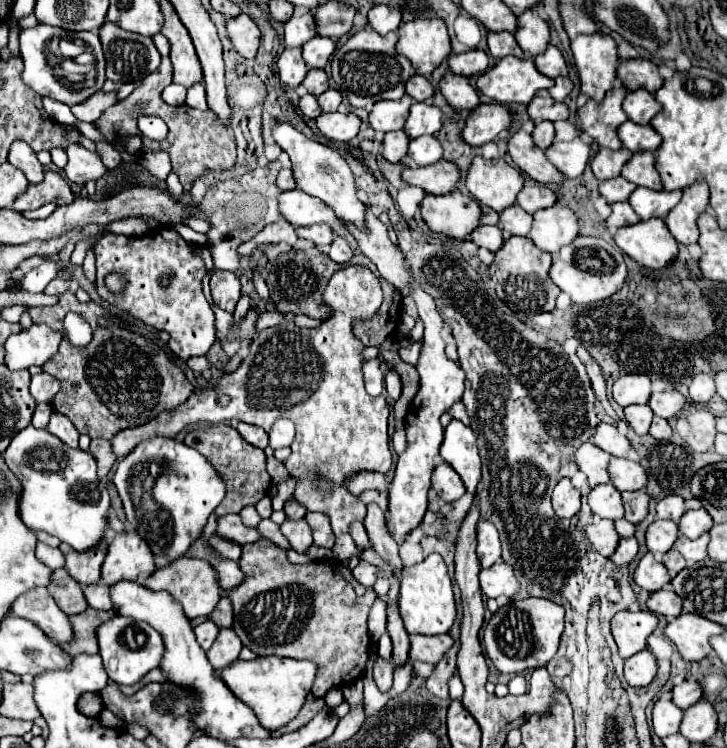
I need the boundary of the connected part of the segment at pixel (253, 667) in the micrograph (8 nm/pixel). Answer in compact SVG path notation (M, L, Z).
M266 656L266 658L254 658L254 660L236 660L226 670L222 670L222 680L226 686L234 692L236 698L240 698L244 704L248 704L260 724L266 730L278 730L286 726L304 706L306 696L314 684L318 666L310 660L292 660L292 658L278 658L278 656Z

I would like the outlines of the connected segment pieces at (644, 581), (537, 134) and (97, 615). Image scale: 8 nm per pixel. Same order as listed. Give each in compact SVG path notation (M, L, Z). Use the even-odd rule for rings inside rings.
M650 552L638 562L638 568L636 568L636 572L634 572L634 582L636 582L640 588L648 590L648 592L662 590L664 586L670 584L670 580L672 580L672 578L670 578L666 566L660 564L660 562L656 562Z
M548 120L536 124L536 128L534 128L534 132L532 132L532 138L534 138L534 144L536 144L538 148L546 150L546 148L552 144L552 140L554 140L554 124L548 122Z
M88 608L86 612L82 614L74 614L70 618L72 626L74 626L74 640L70 644L64 646L64 650L70 654L70 656L76 656L76 654L98 654L98 638L96 638L96 628L114 618L116 612L114 610L108 610L108 612L102 612L102 610L94 610L94 608Z

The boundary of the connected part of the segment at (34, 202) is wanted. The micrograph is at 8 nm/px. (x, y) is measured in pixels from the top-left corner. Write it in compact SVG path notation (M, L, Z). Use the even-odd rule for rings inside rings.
M46 172L44 180L40 184L30 184L26 194L18 196L14 202L14 210L22 212L22 210L36 210L48 202L54 204L70 204L74 202L74 194L66 182L66 178L60 172Z

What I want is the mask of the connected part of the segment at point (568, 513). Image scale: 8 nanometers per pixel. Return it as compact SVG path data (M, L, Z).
M562 478L552 494L554 510L560 518L572 518L580 510L580 492L570 484L568 478Z

